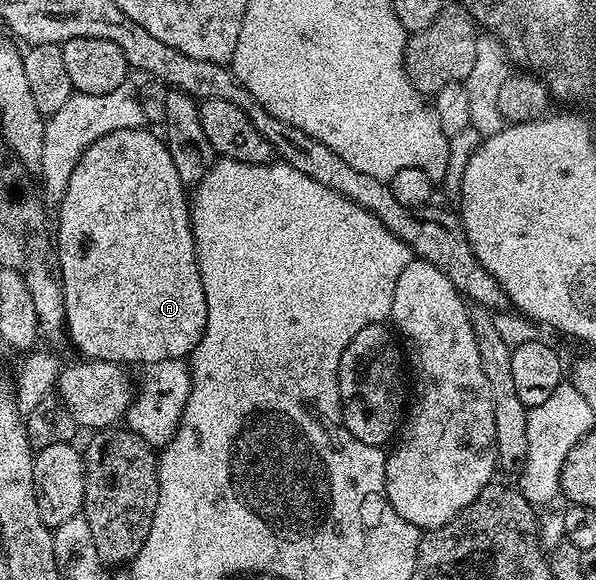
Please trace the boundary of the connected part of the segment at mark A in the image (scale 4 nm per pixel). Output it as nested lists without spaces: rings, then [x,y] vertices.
[[[154,129],[114,130],[101,136],[101,140],[89,144],[81,160],[77,160],[77,166],[73,168],[73,174],[69,176],[69,184],[63,193],[63,202],[57,207],[57,214],[59,214],[57,249],[63,277],[65,316],[67,317],[66,333],[69,335],[69,342],[71,338],[72,344],[83,353],[80,355],[87,360],[146,364],[174,358],[186,359],[205,332],[207,301],[201,284],[199,258],[195,254],[195,237],[191,231],[189,194],[181,184],[181,176],[177,176],[177,164],[173,164],[173,156],[169,156],[166,141],[160,135],[158,138],[151,130]]]

